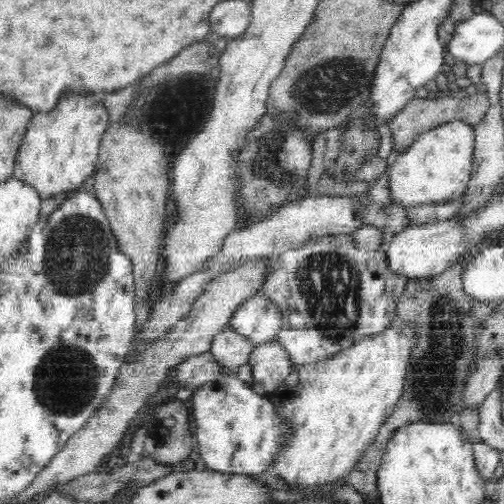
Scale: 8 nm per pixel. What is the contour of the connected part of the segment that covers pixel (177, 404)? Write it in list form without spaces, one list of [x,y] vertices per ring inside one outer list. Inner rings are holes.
[[[170,400],[163,406],[160,406],[150,420],[142,428],[136,430],[132,438],[132,452],[143,454],[144,457],[150,457],[152,460],[167,465],[174,465],[185,459],[188,459],[192,452],[192,432],[190,423],[190,410],[184,406],[180,400]]]

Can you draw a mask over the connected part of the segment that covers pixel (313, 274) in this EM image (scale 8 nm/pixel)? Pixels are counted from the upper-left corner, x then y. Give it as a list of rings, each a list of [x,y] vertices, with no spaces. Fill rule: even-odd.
[[[338,233],[311,237],[302,247],[273,255],[269,271],[263,280],[260,292],[265,294],[281,312],[281,331],[277,340],[290,355],[295,365],[324,361],[336,353],[349,349],[366,337],[377,336],[385,331],[397,317],[397,304],[410,281],[390,272],[386,264],[386,252],[360,250],[354,245],[352,233]]]

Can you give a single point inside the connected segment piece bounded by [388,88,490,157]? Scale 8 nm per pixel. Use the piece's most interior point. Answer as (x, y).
(422, 114)

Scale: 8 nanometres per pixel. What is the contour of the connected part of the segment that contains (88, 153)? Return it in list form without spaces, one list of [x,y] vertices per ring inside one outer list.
[[[66,92],[52,110],[36,113],[28,122],[13,177],[34,187],[42,200],[60,192],[82,190],[83,182],[98,167],[100,142],[110,124],[109,118],[99,95]]]

